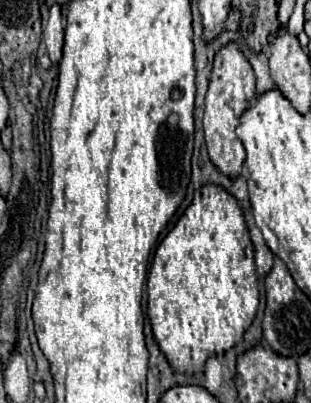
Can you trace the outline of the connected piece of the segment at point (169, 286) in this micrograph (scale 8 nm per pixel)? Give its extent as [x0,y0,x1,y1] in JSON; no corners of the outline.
[147,184,258,372]

